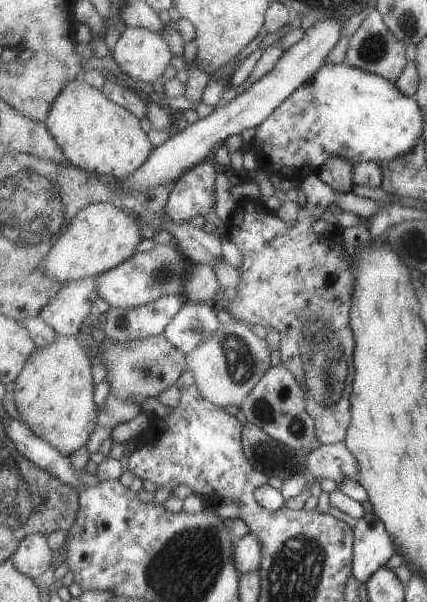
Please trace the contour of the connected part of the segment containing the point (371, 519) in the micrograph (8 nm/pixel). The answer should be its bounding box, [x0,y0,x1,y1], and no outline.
[354,512,396,583]

